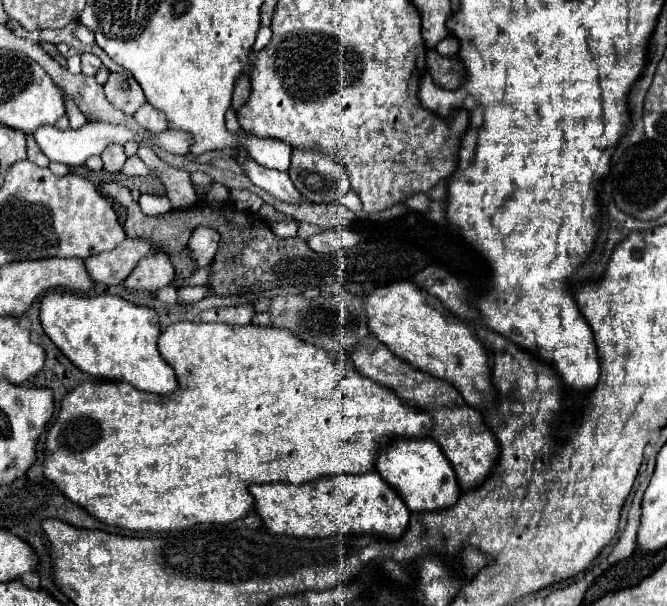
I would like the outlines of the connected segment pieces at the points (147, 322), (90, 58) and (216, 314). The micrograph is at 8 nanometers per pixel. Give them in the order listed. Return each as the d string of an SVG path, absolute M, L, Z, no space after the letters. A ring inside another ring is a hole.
M48 292L40 300L40 324L54 346L82 372L112 382L128 382L150 394L170 394L176 388L174 370L162 360L156 342L160 336L158 314L120 296L78 296Z
M90 52L82 54L82 72L86 76L94 76L100 70L100 66L102 66L102 62L96 54L90 54Z
M232 306L232 308L212 308L200 314L202 322L222 322L222 324L250 324L254 316L252 306Z

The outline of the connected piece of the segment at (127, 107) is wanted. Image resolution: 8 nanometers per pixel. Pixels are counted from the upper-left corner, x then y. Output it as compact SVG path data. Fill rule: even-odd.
M110 74L104 92L114 106L120 106L120 110L130 116L146 102L140 84L128 74Z

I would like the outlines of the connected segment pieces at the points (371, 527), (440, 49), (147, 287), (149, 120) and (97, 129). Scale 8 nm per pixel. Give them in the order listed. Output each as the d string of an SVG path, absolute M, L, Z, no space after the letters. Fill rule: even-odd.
M376 472L354 476L326 476L300 486L276 482L252 484L248 488L254 498L256 512L272 534L286 534L296 538L325 538L336 534L376 532L388 538L396 538L406 530L410 520L410 512L404 500L400 500L400 494L392 486L388 486Z
M452 36L440 40L440 42L436 44L436 52L442 54L442 56L454 56L454 54L458 52L458 40L454 40Z
M152 252L152 256L144 256L140 264L132 270L132 274L124 280L124 286L142 292L158 292L170 284L174 276L172 262L164 252Z
M148 102L134 114L134 120L136 120L142 128L148 128L148 130L152 130L152 132L166 130L166 126L168 126L168 120L166 120L164 112L152 108Z
M88 122L78 130L58 130L54 126L44 126L44 128L36 128L36 132L32 132L36 144L40 146L40 150L52 160L52 162L62 162L66 166L82 166L86 162L86 158L94 156L94 154L102 154L110 144L120 144L124 146L126 142L138 142L142 144L144 138L126 128L126 126L114 126L114 124L104 124L104 122Z

